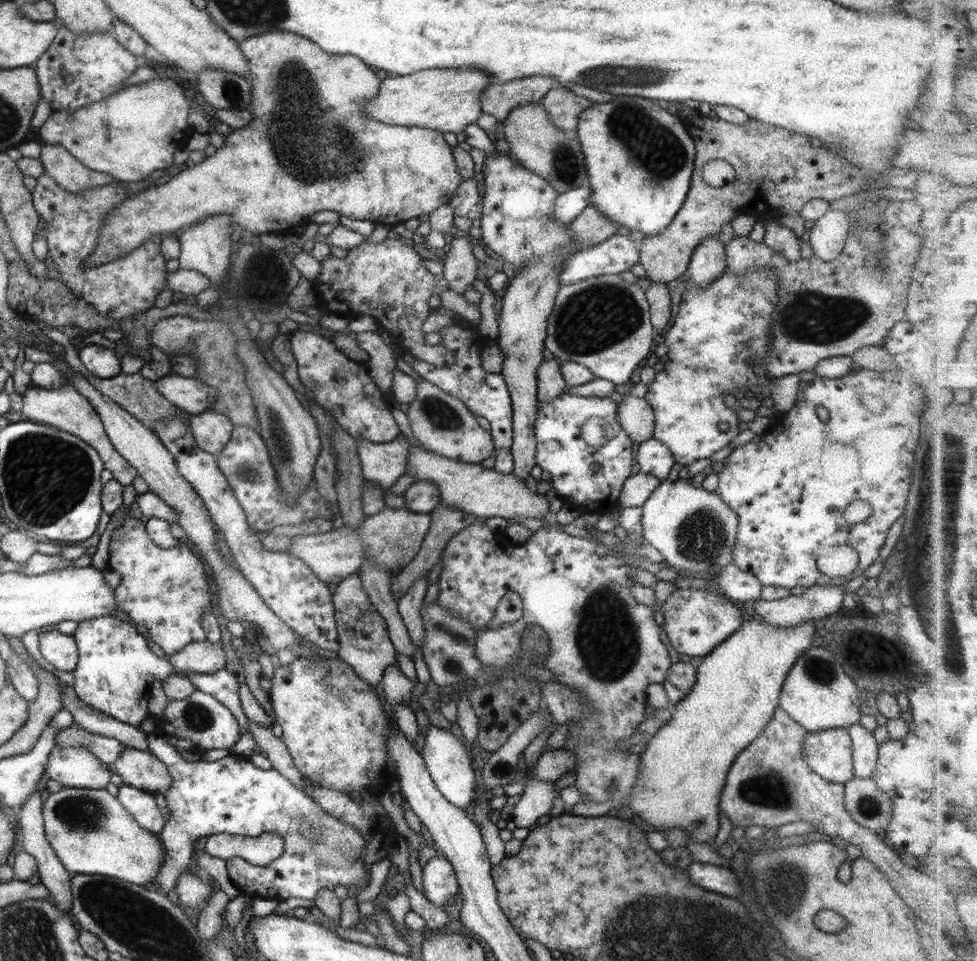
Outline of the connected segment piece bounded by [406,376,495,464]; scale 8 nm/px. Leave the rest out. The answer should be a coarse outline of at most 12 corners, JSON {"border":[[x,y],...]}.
{"border":[[416,376],[406,414],[424,449],[478,464],[491,434],[463,401]]}

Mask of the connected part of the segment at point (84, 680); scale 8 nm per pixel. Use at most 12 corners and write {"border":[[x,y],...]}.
{"border":[[119,616],[72,638],[77,697],[123,723],[150,716],[156,680],[180,674]]}

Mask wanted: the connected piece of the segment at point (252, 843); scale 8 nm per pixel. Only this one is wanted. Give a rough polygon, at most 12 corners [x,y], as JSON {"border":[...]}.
{"border":[[275,832],[257,837],[218,833],[204,851],[264,867],[283,853]]}

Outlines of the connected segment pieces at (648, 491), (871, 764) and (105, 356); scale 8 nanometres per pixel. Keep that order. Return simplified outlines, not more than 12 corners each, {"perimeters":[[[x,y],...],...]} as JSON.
{"perimeters":[[[640,471],[630,475],[619,508],[642,509],[661,481]],[[860,723],[849,726],[853,774],[868,778],[876,771],[879,745]],[[86,345],[86,370],[109,379],[122,373],[120,358],[102,345]]]}

